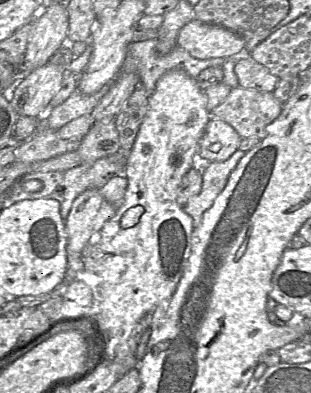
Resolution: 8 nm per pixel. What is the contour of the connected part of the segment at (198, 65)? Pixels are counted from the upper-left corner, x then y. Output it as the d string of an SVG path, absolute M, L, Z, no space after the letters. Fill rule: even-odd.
M157 39L131 42L121 69L121 73L137 74L140 84L146 89L148 95L155 90L159 78L174 68L184 70L195 79L202 70L212 66L222 67L227 60L227 58L207 60L193 58L178 45L170 53L160 55L156 45Z

